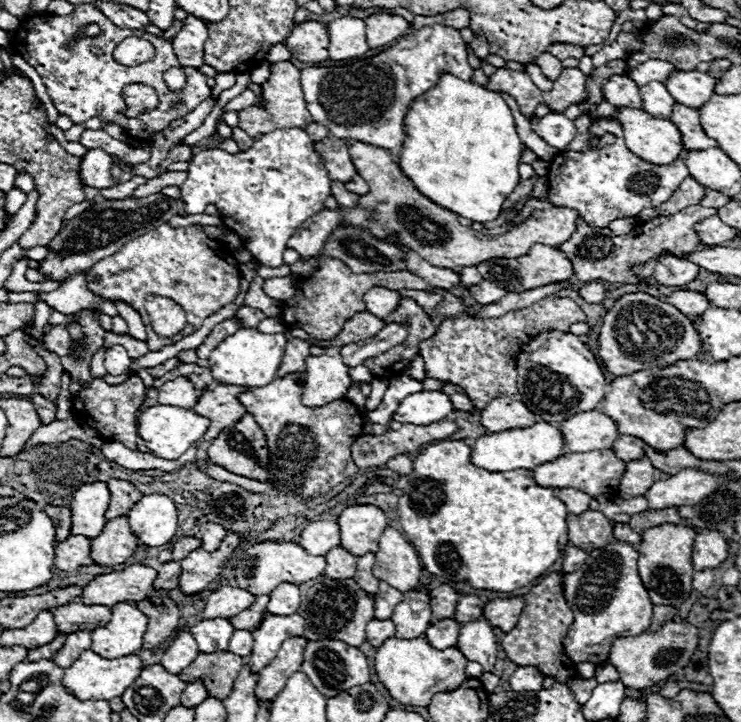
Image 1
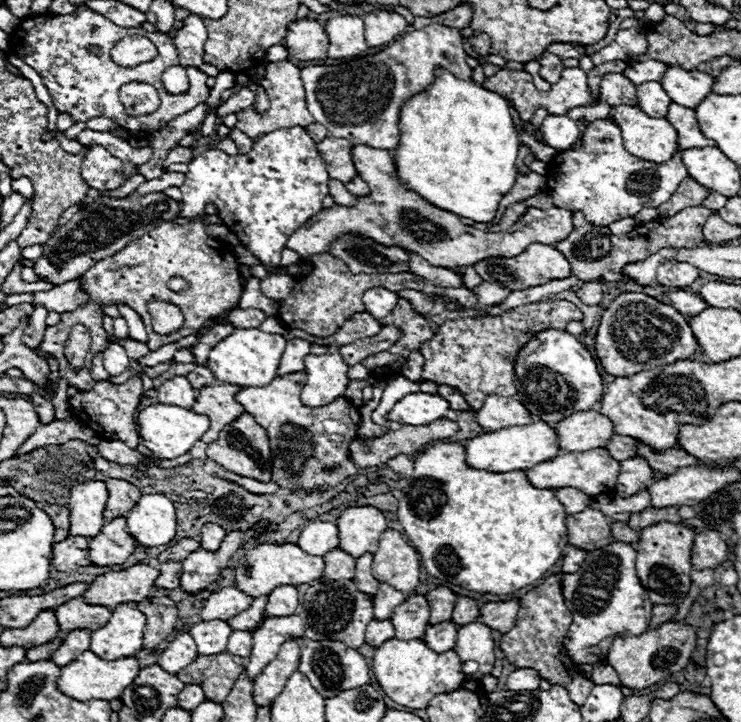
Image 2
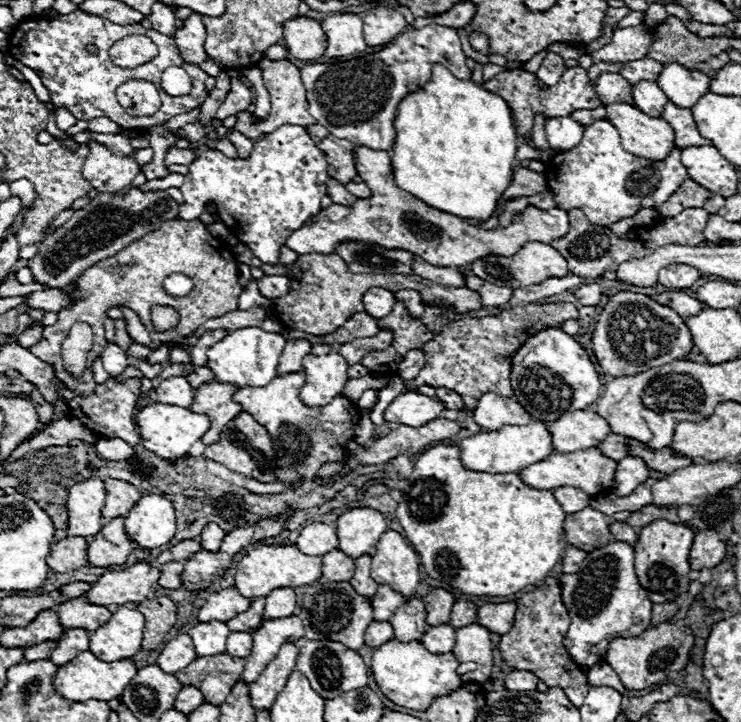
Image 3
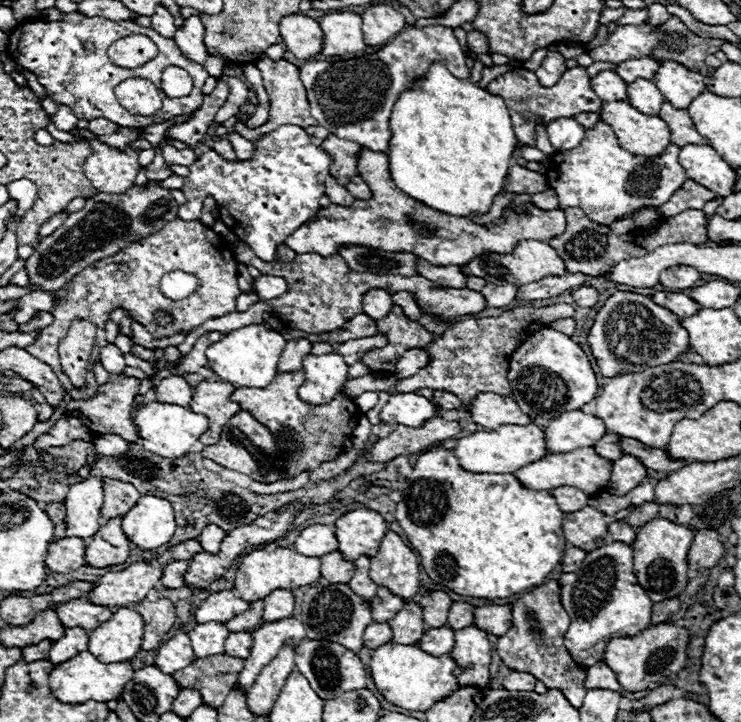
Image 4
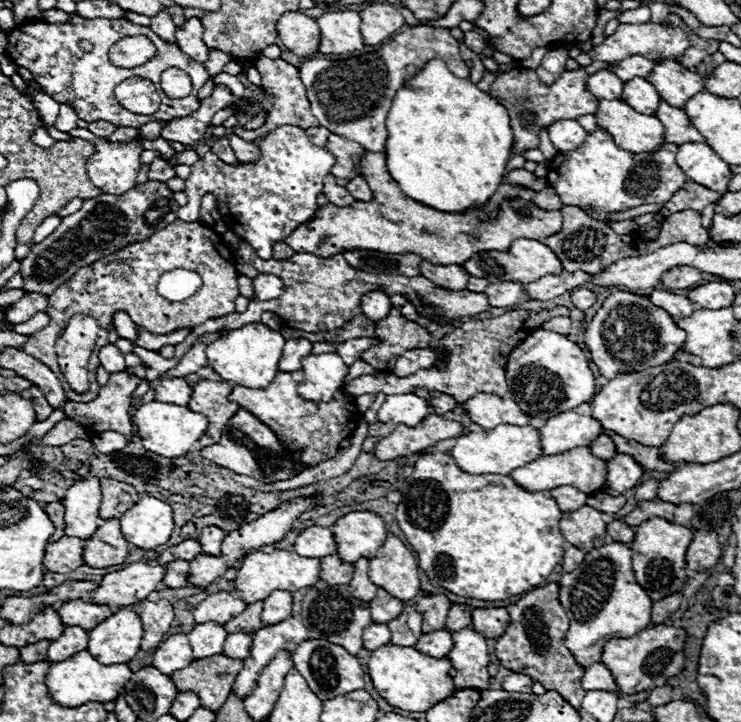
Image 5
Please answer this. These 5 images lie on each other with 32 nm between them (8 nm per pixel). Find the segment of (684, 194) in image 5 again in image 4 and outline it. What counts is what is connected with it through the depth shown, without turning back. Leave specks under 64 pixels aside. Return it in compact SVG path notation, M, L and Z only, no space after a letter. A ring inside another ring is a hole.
M688 179L681 188L671 196L668 202L658 208L658 212L663 217L670 217L686 209L702 210L704 204L706 204L708 200L713 200L715 197L717 197L717 194L710 192L710 190L704 188L704 186L700 186L700 184Z

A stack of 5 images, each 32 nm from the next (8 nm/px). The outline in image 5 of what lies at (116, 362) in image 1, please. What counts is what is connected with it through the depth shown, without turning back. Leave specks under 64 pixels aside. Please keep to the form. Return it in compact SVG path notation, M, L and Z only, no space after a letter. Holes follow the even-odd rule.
M106 344L106 346L102 346L100 352L98 352L98 360L100 360L100 366L102 366L104 370L108 370L110 374L112 374L112 372L126 370L124 356L122 356L122 352L120 352L114 344Z

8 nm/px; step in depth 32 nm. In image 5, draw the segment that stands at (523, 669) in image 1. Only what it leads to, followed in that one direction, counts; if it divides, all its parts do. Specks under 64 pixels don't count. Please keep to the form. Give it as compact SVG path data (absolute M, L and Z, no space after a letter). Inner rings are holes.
M510 674L504 678L502 682L502 688L508 690L508 692L530 692L532 690L532 680L528 676L522 676L522 674Z

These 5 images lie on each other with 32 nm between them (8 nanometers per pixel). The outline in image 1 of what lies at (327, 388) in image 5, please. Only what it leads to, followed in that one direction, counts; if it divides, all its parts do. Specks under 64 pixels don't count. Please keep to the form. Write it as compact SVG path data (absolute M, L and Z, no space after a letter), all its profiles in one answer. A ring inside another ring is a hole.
M338 352L308 356L306 358L306 386L302 392L302 404L316 408L334 402L336 398L344 398L348 384L352 378L348 376L348 366L342 362Z

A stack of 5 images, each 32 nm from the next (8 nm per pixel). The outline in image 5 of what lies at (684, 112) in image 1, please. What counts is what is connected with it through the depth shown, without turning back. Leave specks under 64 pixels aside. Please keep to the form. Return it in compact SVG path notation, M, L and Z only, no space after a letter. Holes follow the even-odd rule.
M666 102L658 104L654 114L664 124L664 138L670 144L684 144L684 142L704 142L702 134L692 126L690 118L680 108L672 108Z

